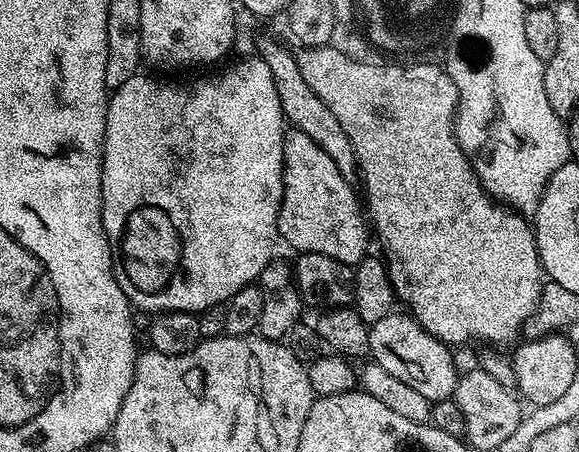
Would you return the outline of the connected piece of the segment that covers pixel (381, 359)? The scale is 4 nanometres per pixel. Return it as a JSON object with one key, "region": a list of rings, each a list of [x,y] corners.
{"region":[[[406,311],[384,315],[384,319],[377,321],[370,331],[369,356],[373,364],[384,367],[384,371],[389,371],[395,379],[408,383],[408,387],[420,391],[420,395],[432,403],[453,397],[458,385],[460,369],[454,366],[454,357],[450,353],[453,353],[451,346],[424,331],[424,327],[420,327],[420,323]]]}

